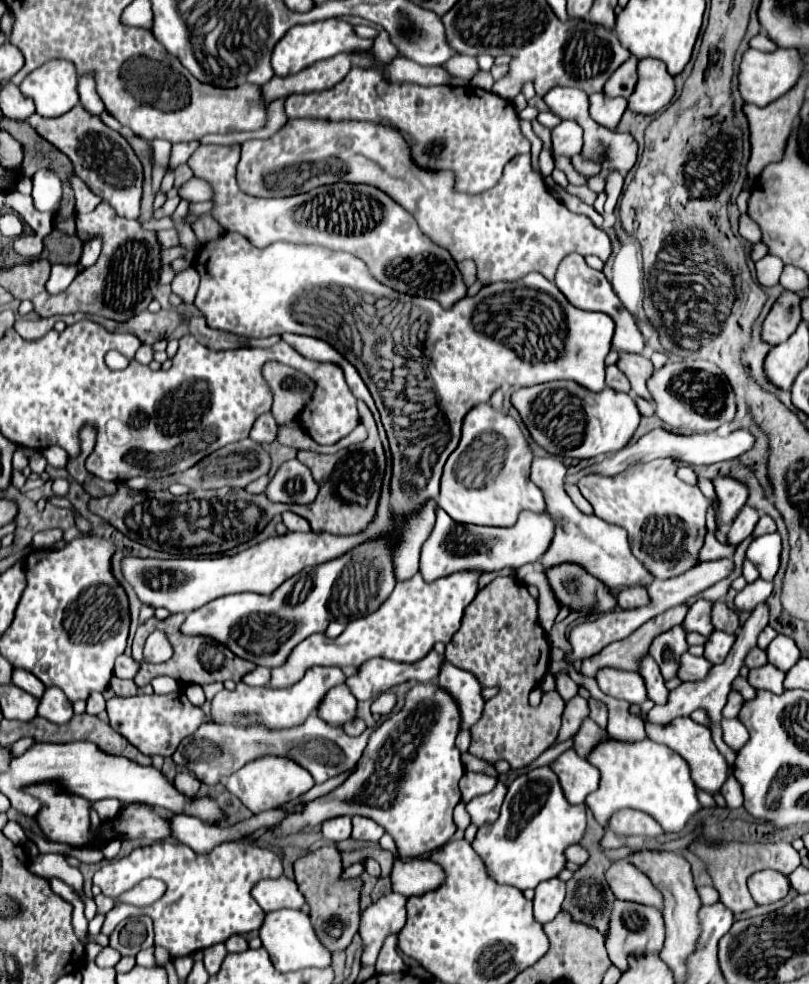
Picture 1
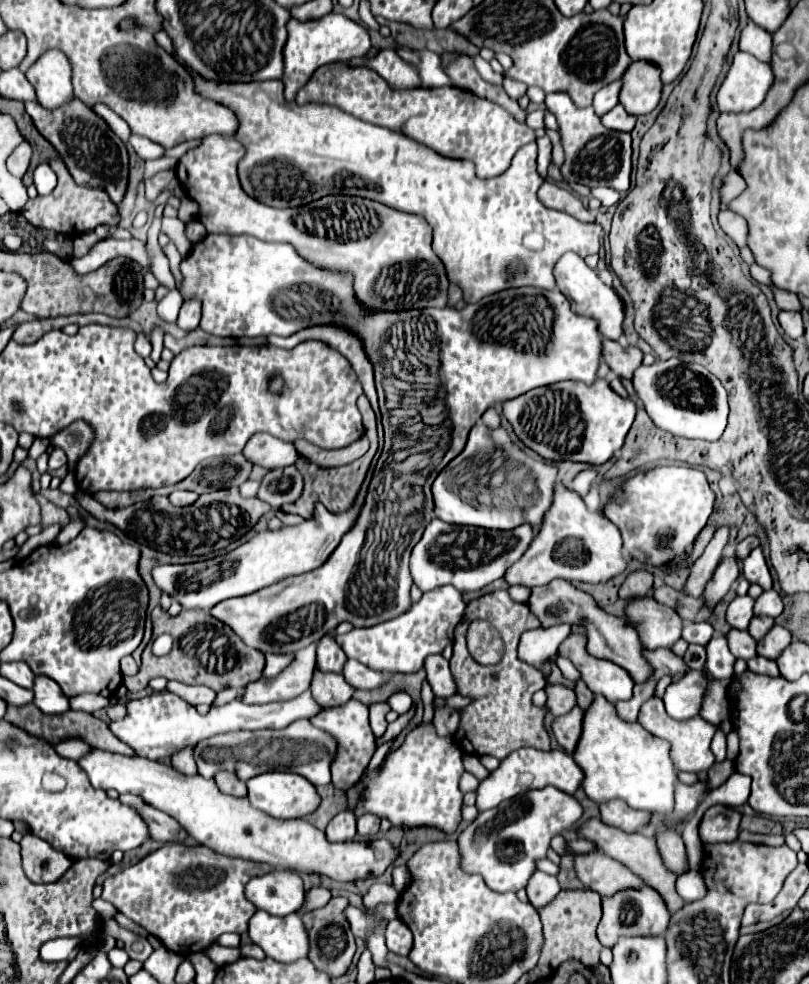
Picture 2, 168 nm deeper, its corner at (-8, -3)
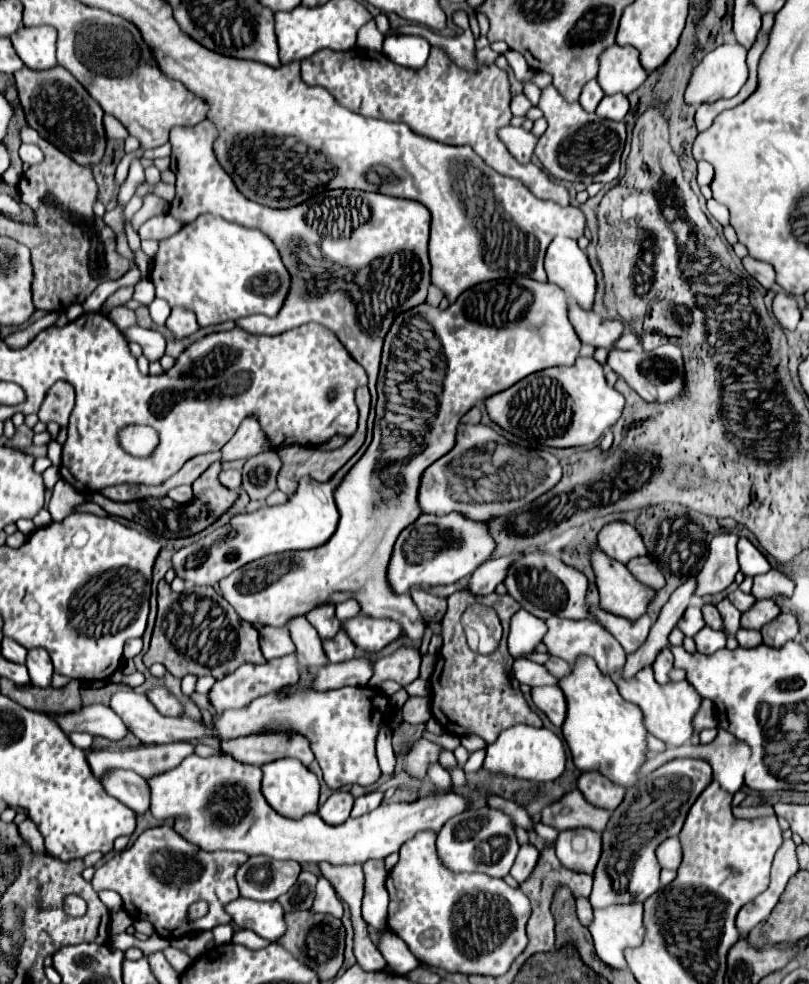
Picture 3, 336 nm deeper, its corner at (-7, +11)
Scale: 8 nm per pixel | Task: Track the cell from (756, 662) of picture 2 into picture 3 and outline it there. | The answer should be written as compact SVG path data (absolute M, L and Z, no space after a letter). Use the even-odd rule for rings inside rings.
M741 628L741 630L737 632L737 640L739 640L739 646L743 646L743 648L753 648L753 646L759 646L759 644L763 642L759 632L745 630L745 628Z

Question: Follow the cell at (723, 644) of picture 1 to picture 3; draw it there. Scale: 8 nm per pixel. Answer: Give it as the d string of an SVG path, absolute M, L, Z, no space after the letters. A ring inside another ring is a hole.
M709 626L701 628L693 636L693 640L695 640L695 646L697 646L699 654L715 654L717 650L725 648L725 634L717 632L717 630L709 628Z

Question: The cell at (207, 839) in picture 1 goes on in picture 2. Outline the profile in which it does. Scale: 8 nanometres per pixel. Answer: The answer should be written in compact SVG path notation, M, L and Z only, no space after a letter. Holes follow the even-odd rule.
M122 794L120 802L138 808L138 812L142 814L142 818L146 820L146 824L150 828L150 838L154 838L154 840L158 840L162 844L166 844L166 842L182 842L182 840L188 838L188 834L186 834L186 830L182 830L180 822L170 818L166 812L160 812L160 810L144 804L138 796Z

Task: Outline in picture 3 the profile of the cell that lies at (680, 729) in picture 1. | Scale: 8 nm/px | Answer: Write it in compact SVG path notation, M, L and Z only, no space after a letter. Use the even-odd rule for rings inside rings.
M641 668L641 672L637 672L629 680L613 678L613 682L617 684L621 696L627 702L633 702L641 708L641 712L645 716L645 726L653 736L657 736L659 740L663 740L669 746L683 746L685 742L691 740L691 734L693 734L691 720L693 720L693 714L697 712L697 708L701 706L701 696L695 692L695 688L691 688L689 682L683 680L683 682L657 684L651 668Z

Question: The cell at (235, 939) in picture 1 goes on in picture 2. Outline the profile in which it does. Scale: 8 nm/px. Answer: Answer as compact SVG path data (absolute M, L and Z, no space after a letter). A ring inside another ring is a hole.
M212 944L212 946L206 950L206 954L208 954L210 960L216 962L218 966L226 966L226 964L230 964L230 962L234 962L234 960L240 958L240 948L224 948L224 946L220 946L220 944Z

